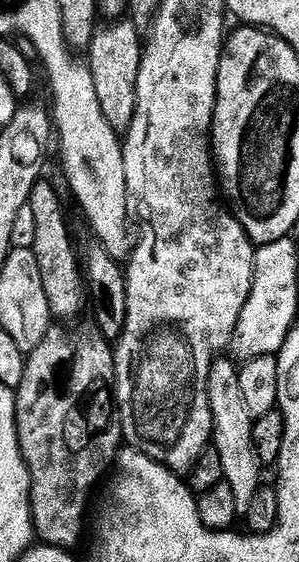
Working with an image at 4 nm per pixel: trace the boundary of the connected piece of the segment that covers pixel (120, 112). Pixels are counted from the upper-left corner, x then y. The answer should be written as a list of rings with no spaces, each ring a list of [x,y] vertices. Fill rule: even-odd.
[[[123,18],[105,26],[95,31],[94,41],[88,49],[88,63],[96,86],[96,98],[100,102],[100,110],[104,110],[104,118],[108,118],[108,126],[112,126],[114,132],[124,134],[132,126],[132,118],[136,114],[136,90],[144,40],[138,37],[138,25],[129,19]]]

